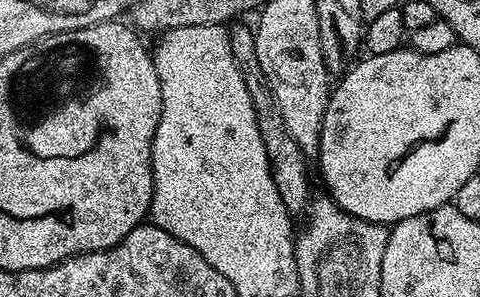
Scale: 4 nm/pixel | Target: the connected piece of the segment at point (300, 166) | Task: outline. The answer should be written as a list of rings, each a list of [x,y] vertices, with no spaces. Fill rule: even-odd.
[[[243,22],[232,23],[229,28],[233,58],[237,58],[241,78],[245,78],[245,90],[249,90],[249,98],[253,98],[253,110],[257,114],[257,130],[261,130],[261,142],[265,142],[265,154],[269,158],[273,186],[277,186],[277,194],[281,194],[285,210],[291,213],[292,217],[299,218],[308,211],[313,199],[311,182],[307,178],[309,158],[304,155],[301,146],[293,142],[289,130],[285,130],[285,118],[281,118],[281,110],[277,106],[273,90],[269,90],[269,82],[265,82],[265,74],[261,74],[261,62],[257,62],[254,31],[239,23]]]

